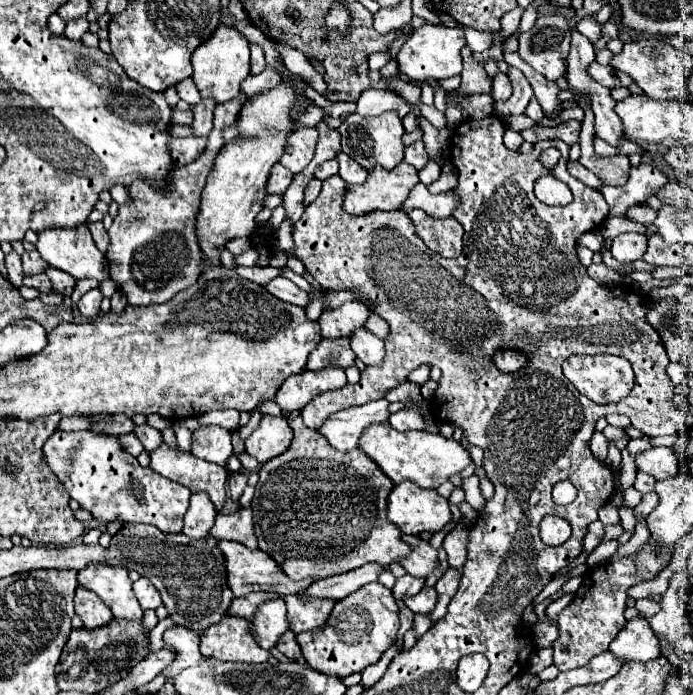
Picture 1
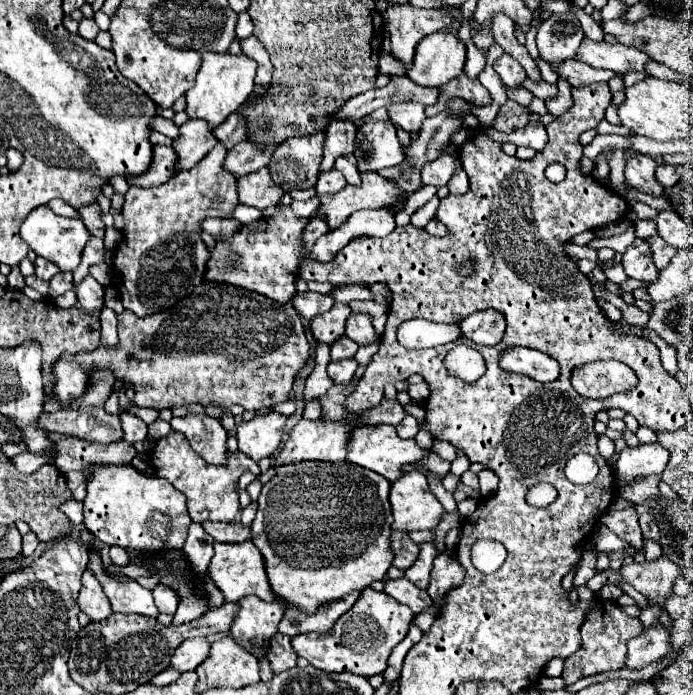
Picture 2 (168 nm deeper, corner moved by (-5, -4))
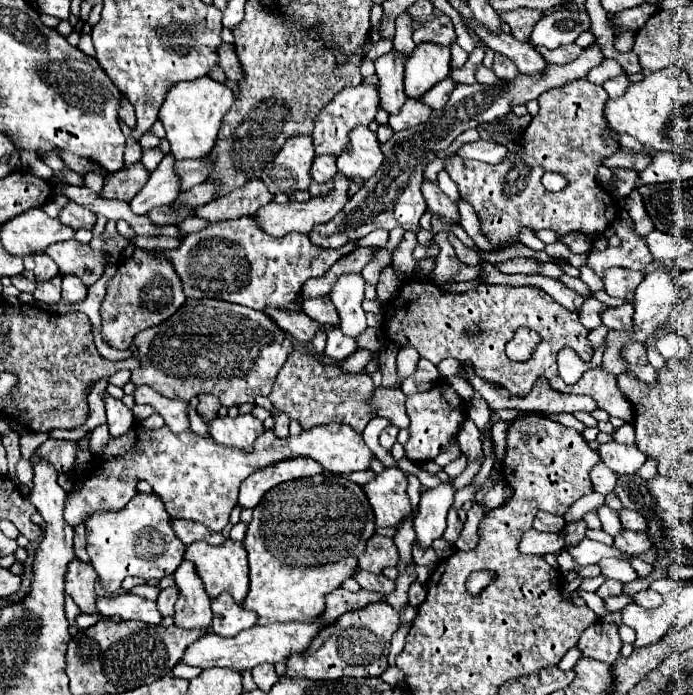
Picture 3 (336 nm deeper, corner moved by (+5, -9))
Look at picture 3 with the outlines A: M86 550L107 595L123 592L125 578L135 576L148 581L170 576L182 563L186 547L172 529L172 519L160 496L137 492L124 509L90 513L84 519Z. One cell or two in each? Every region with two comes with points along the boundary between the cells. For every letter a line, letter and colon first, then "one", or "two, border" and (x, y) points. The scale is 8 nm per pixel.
A: one

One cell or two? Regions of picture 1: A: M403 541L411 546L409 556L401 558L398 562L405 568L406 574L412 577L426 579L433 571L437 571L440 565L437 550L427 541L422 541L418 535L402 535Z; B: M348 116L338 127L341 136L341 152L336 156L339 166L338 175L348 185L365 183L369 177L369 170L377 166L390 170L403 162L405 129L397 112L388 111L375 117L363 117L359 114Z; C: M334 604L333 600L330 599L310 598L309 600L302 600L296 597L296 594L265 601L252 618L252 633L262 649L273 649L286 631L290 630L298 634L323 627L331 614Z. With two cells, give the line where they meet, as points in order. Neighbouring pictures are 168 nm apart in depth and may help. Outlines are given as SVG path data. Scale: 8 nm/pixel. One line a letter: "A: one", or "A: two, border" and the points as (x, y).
A: one
B: two, border (341, 152), (345, 152), (368, 170)
C: two, border (284, 598), (286, 617), (289, 621), (290, 629)

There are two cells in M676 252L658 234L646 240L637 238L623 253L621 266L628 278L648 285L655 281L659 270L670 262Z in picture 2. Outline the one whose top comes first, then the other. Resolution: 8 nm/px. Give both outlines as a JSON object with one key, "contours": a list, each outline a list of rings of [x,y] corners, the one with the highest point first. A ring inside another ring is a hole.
{"contours":[[[[654,235],[653,237],[648,237],[645,241],[651,249],[651,257],[654,260],[654,265],[657,269],[661,270],[667,262],[670,262],[670,258],[674,257],[677,252],[674,247],[671,247],[660,237],[660,235]]],[[[634,239],[626,249],[622,257],[622,267],[628,278],[632,278],[645,284],[655,281],[659,273],[654,260],[651,257],[651,249],[645,239]]]]}

